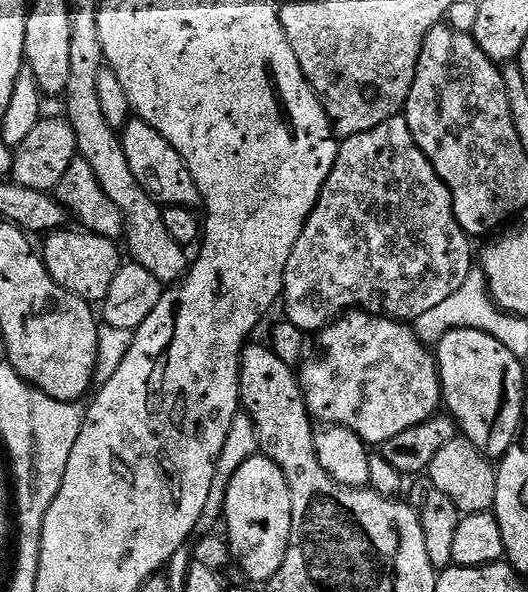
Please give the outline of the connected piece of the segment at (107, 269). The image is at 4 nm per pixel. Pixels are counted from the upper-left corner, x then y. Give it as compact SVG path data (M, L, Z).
M80 228L72 229L53 230L43 239L42 257L46 268L58 285L81 298L83 302L103 303L106 292L110 292L110 284L114 284L114 276L118 276L122 265L120 250L116 247L119 245L101 234L85 232Z

